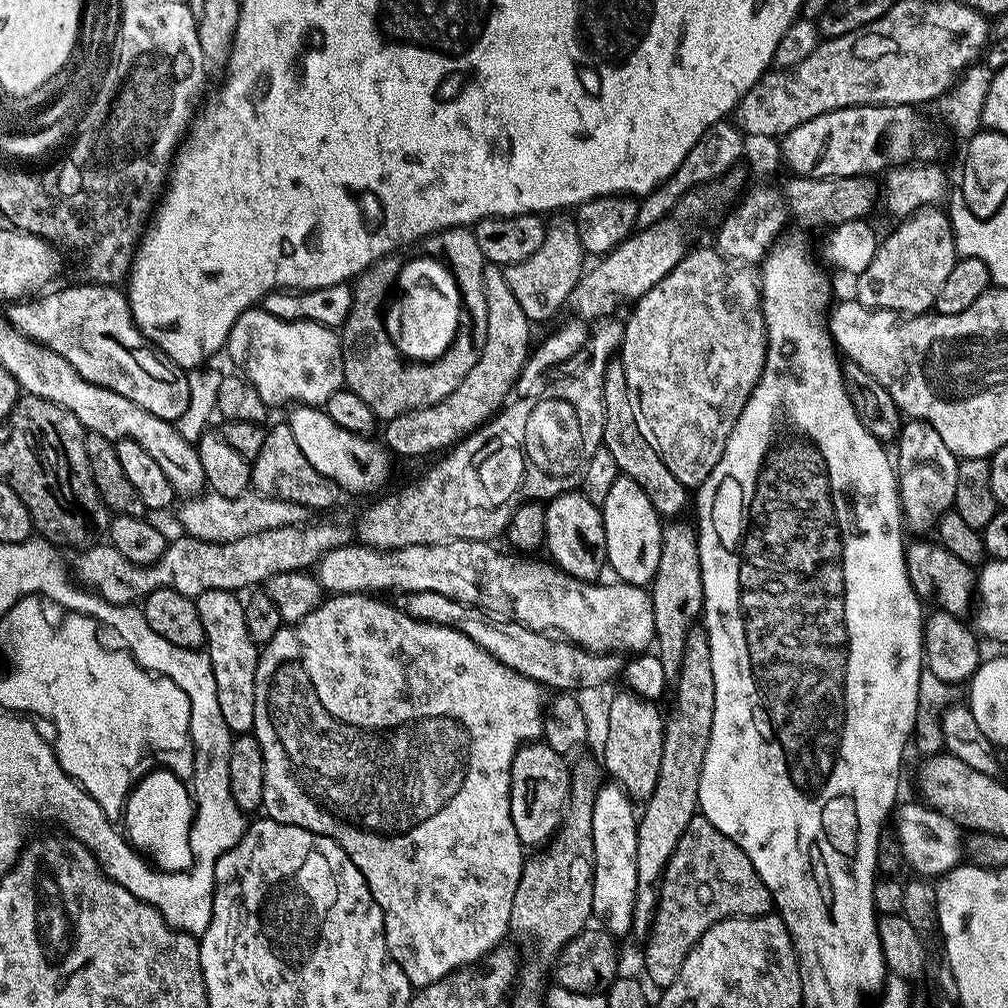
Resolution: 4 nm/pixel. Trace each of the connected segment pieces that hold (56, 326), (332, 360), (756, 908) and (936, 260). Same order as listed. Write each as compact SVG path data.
M83 283L61 292L49 291L27 302L13 303L6 319L29 340L66 358L86 382L114 390L114 394L130 398L130 402L158 418L180 420L182 414L186 414L186 406L190 406L188 372L165 358L160 349L145 338L132 320L127 295L119 287Z
M253 306L234 322L228 335L227 352L240 367L239 375L249 380L254 390L262 394L262 402L269 406L288 403L324 406L334 393L345 387L339 335L318 322L286 322L274 318L263 307Z
M702 814L695 816L686 826L682 838L678 838L678 846L664 868L664 877L658 889L660 897L656 903L656 918L652 922L652 930L647 937L648 945L644 948L644 968L648 976L660 990L672 985L678 978L678 970L682 962L690 954L690 950L718 922L739 918L741 916L762 916L773 907L770 890L766 890L766 882L758 878L758 870L746 858L746 854L726 834L722 834Z
M929 206L927 208L919 208L916 212L913 212L911 216L901 219L900 224L888 237L881 239L876 245L876 253L874 258L870 261L870 266L866 266L866 270L862 270L860 276L855 277L854 284L856 284L856 292L854 292L854 298L862 306L867 308L881 308L887 312L895 312L897 314L907 314L908 316L923 316L931 313L936 307L936 299L938 293L942 290L942 286L946 283L946 277L949 276L950 270L954 270L956 261L958 259L956 255L956 243L954 242L954 230L952 229L952 218L951 215L946 211L943 212L943 207L940 206Z

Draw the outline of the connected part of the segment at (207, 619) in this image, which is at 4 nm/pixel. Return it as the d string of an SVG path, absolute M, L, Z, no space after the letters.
M206 590L206 594L195 597L196 609L202 618L204 627L204 643L208 653L210 671L214 674L214 686L218 690L218 710L222 714L222 722L226 722L228 731L233 734L248 734L254 726L254 686L256 671L260 661L261 649L250 638L250 630L246 626L244 606L241 597L226 590Z

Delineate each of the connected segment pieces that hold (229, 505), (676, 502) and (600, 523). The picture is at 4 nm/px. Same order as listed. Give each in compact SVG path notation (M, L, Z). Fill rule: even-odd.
M249 490L234 499L209 491L189 497L182 503L184 504L178 514L183 526L181 529L189 536L199 540L213 541L215 544L237 541L238 538L261 533L263 530L281 529L284 525L304 524L312 516L311 509L300 503L287 502L286 499L262 495L255 490Z
M618 358L609 362L604 375L604 439L602 447L614 457L614 462L618 462L623 475L629 476L631 480L638 482L638 486L642 486L646 498L650 498L654 510L661 517L679 517L680 511L687 504L689 507L689 489L685 488L682 482L678 482L678 478L674 478L674 474L670 474L666 462L662 462L652 441L640 428L634 410L634 402L630 398L630 390L626 386L626 370Z
M573 490L547 501L544 513L546 514L544 542L546 552L552 555L551 563L576 580L599 581L600 571L605 571L608 562L603 511L597 504L587 500L583 491Z

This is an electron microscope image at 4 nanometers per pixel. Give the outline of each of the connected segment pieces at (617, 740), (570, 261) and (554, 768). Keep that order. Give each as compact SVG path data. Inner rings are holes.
M620 690L608 704L608 729L604 732L602 768L636 802L647 801L658 786L665 721L662 712L660 716L660 706L659 703L644 700L627 690Z
M575 219L551 221L546 230L546 238L542 238L542 246L517 264L504 268L506 286L510 286L518 306L522 306L522 314L530 322L548 320L561 307L567 305L574 286L586 271L586 253L582 246L582 238L578 238L578 226Z
M529 742L516 751L510 766L510 818L521 844L532 850L547 845L560 827L571 785L569 761L559 756L550 745Z

